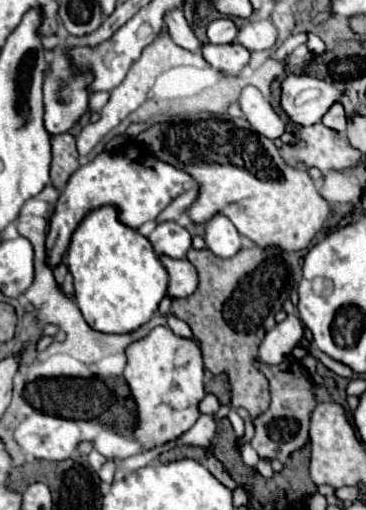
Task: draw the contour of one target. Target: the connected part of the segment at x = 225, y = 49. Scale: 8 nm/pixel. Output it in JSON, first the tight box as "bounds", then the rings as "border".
{"bounds":[201,43,249,75],"border":[[[227,43],[227,45],[201,45],[203,59],[221,71],[223,75],[239,75],[241,69],[249,63],[249,51],[239,43]]]}

